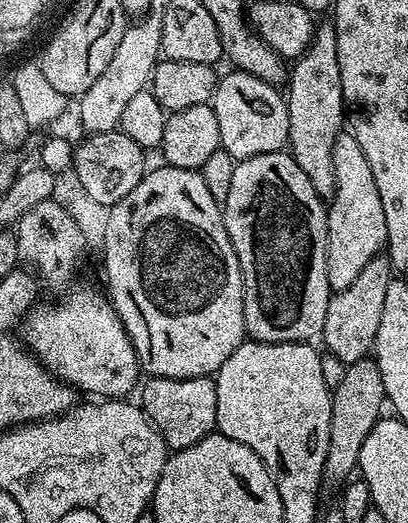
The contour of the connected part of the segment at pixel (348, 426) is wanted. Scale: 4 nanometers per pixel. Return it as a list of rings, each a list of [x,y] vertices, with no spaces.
[[[368,357],[347,364],[347,372],[341,380],[341,385],[337,385],[331,393],[329,449],[325,453],[323,466],[323,481],[328,488],[338,488],[356,474],[361,457],[361,445],[365,445],[365,437],[369,437],[373,425],[384,414],[386,403],[385,381],[381,381],[381,369],[374,358]]]

